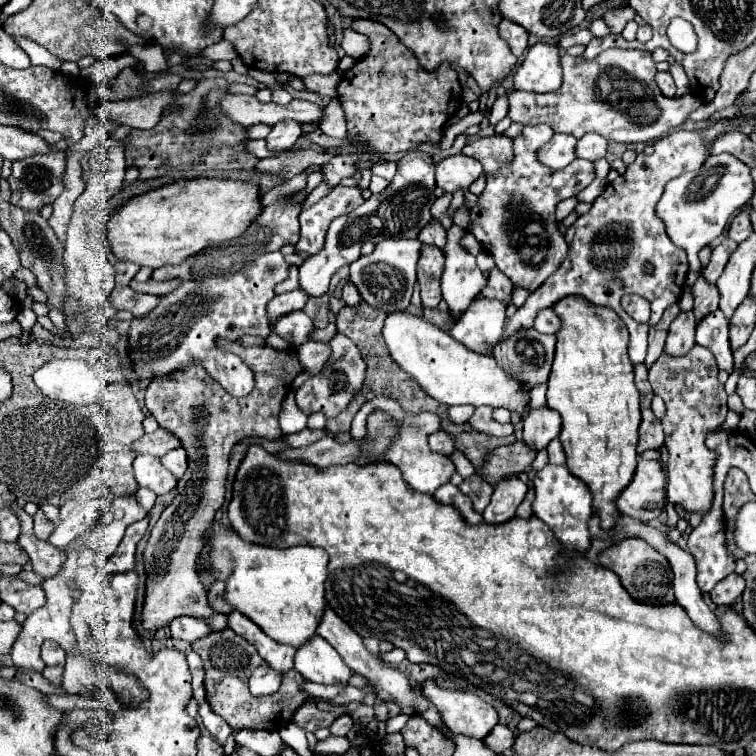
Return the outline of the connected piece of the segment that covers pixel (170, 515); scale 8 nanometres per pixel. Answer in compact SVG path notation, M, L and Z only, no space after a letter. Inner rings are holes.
M223 340L221 348L231 352L235 350L235 354L239 354L241 360L245 360L245 364L253 370L255 388L249 396L239 400L229 396L215 380L209 380L209 376L205 376L201 368L185 368L185 372L157 378L149 382L145 394L145 406L155 416L157 424L177 434L189 454L189 468L177 484L177 494L151 530L149 542L143 550L147 580L141 624L149 632L169 626L171 620L185 614L209 620L213 630L227 628L227 614L219 614L209 606L207 590L199 582L199 576L195 572L195 560L205 548L207 538L211 536L211 522L215 518L215 512L225 502L225 480L229 466L227 458L231 448L243 438L255 436L275 440L283 436L277 422L281 402L287 396L295 376L303 372L295 348L287 348L287 352L269 346L241 348L237 342L225 344ZM273 364L281 366L273 368Z

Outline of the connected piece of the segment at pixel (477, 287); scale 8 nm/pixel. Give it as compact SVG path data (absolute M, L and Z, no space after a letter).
M459 226L449 228L449 248L445 250L445 272L441 276L443 300L447 302L453 320L459 320L467 312L469 304L481 294L487 284L487 278L475 264L475 256L459 246L463 234L465 232Z

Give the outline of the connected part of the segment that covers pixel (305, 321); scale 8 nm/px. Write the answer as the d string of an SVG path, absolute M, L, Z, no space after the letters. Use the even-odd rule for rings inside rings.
M293 312L293 316L285 316L285 320L277 320L277 324L273 324L273 332L289 342L293 340L293 346L305 344L313 330L313 320L305 312Z

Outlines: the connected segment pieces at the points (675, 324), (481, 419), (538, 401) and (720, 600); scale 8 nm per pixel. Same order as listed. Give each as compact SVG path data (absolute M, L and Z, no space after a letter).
M681 312L669 326L669 336L665 342L665 354L667 356L685 356L695 346L693 340L695 332L695 318L691 312Z
M477 408L469 418L471 428L489 436L509 436L513 432L513 424L499 424L491 418L491 414L493 414L491 408Z
M539 384L539 386L531 388L531 408L545 406L545 392L547 392L547 384Z
M739 574L727 576L725 580L721 580L721 584L717 584L717 588L713 588L711 592L711 600L717 606L733 606L733 602L743 594L745 590L745 580Z

